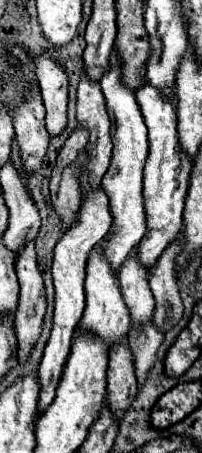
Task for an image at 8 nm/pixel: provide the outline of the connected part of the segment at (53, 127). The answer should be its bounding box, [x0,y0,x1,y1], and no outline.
[36,52,68,138]

